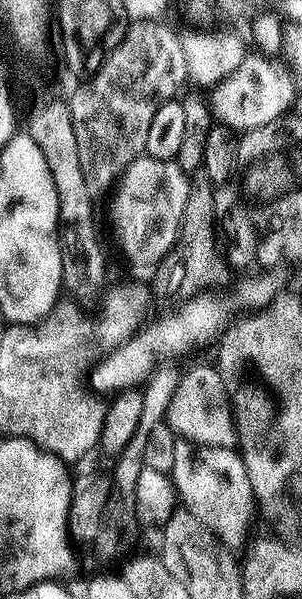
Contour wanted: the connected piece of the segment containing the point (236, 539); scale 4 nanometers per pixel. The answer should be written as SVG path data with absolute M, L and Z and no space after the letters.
M183 440L177 441L174 448L174 468L170 477L183 509L193 514L223 546L236 552L244 541L249 541L254 497L246 464L235 449L226 446L198 446Z

